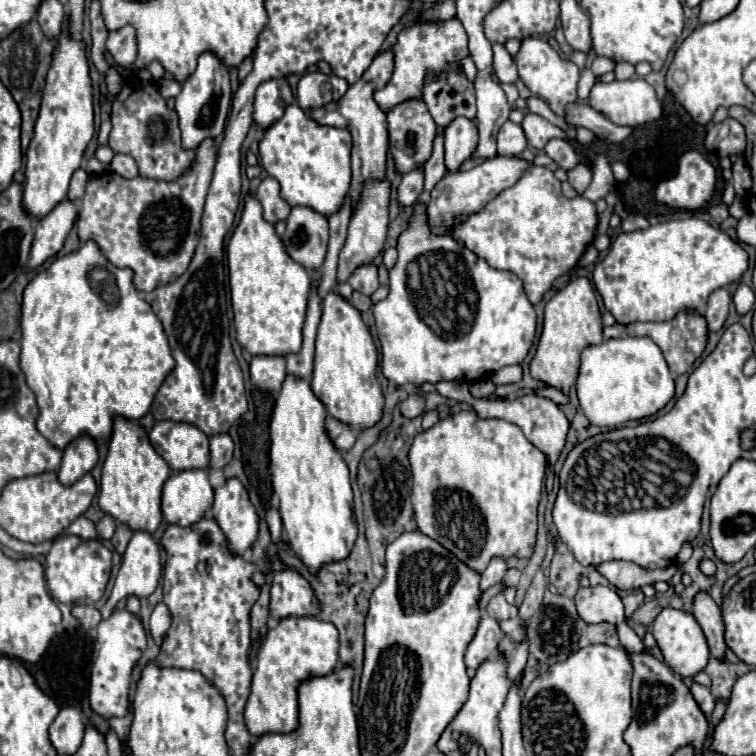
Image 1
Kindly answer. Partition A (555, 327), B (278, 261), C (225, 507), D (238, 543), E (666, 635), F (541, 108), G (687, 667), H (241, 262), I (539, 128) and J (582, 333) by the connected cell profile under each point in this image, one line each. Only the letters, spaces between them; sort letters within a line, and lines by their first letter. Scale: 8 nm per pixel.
A J
B H
C D
E G
F
I

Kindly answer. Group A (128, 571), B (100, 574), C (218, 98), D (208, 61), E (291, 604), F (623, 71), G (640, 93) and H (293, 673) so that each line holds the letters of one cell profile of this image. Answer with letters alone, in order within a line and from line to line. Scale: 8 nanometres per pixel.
A
B
C D
E
F
G
H

